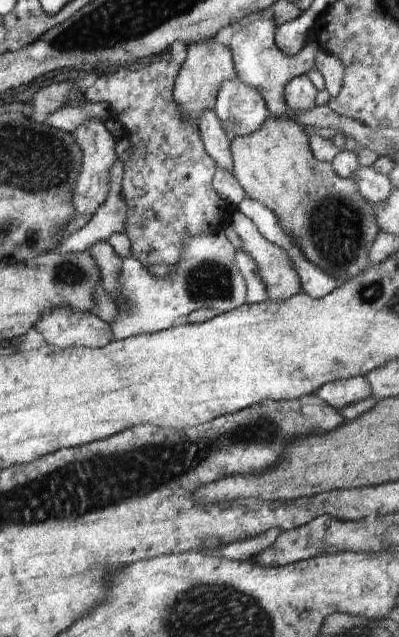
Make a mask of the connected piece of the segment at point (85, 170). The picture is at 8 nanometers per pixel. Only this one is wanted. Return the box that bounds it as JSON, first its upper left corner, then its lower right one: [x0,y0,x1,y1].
[72,121,117,217]

